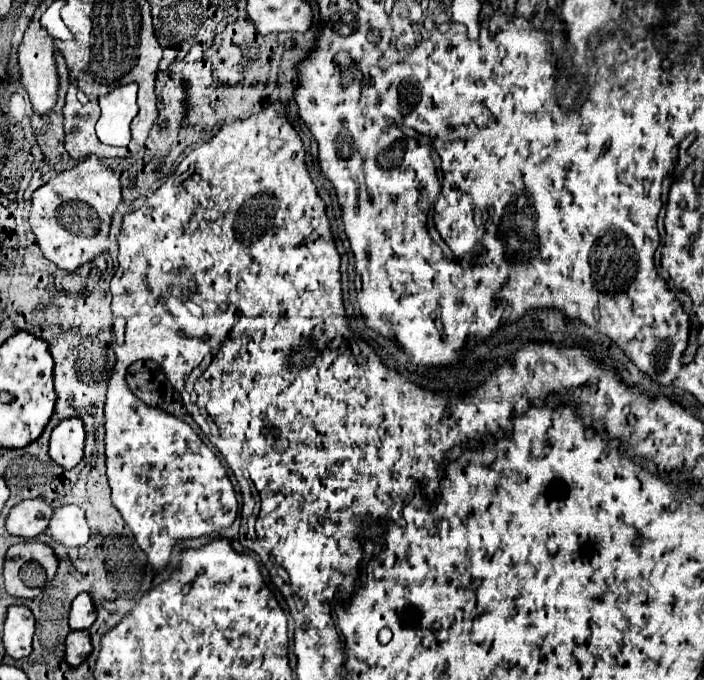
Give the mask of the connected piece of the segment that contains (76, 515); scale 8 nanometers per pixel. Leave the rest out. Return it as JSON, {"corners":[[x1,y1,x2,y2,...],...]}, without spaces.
{"corners":[[71,504,53,510,47,532,57,544,63,544,63,546,83,546,91,536,83,510]]}

